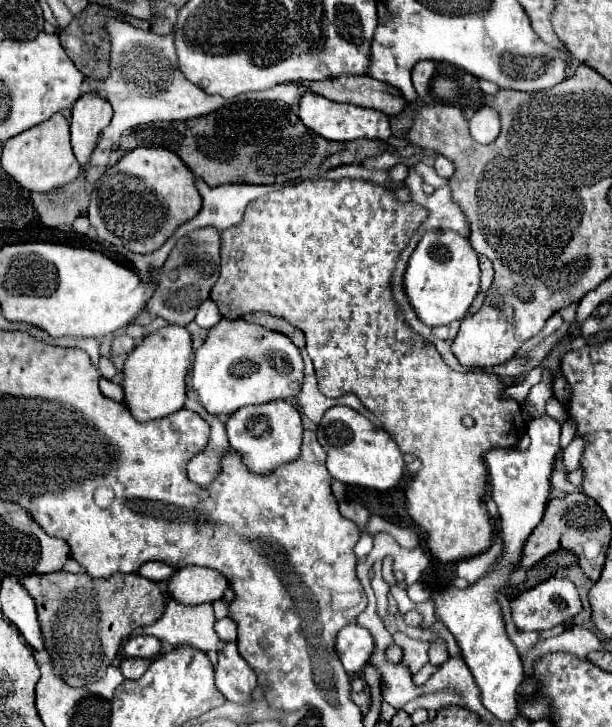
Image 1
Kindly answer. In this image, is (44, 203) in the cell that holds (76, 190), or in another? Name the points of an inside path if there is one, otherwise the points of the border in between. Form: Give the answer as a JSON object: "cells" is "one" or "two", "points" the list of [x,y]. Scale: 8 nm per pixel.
{"cells":"one","points":[[60,200]]}

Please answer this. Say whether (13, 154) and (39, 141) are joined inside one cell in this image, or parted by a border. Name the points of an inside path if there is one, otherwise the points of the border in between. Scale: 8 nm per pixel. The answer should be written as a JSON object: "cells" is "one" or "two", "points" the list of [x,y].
{"cells":"one","points":[[27,152]]}

